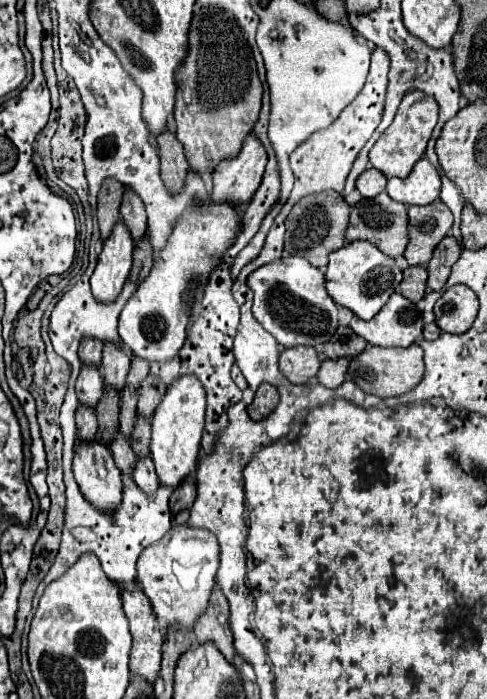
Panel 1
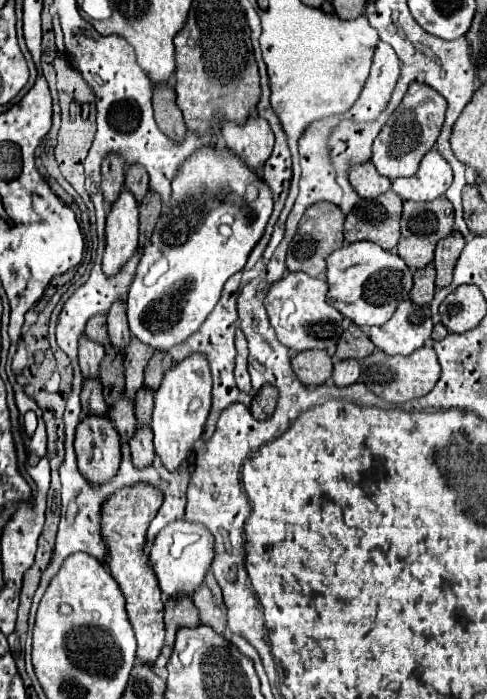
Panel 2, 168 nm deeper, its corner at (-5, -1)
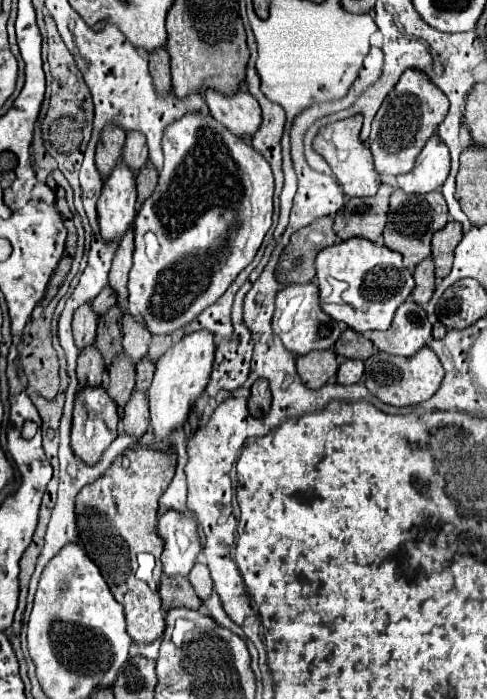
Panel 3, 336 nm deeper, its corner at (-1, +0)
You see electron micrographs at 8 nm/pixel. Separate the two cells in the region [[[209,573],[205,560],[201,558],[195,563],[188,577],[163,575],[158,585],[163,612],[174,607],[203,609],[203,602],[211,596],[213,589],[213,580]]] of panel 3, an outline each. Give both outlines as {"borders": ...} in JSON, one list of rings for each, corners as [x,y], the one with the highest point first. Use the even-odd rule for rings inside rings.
{"borders":[[[[203,558],[199,559],[198,563],[195,563],[195,566],[189,572],[189,582],[197,592],[197,596],[199,596],[201,602],[206,601],[212,593],[213,580],[211,580],[209,573],[209,568]]],[[[163,575],[160,580],[158,590],[162,599],[164,613],[174,607],[184,607],[193,610],[203,609],[203,602],[200,601],[188,577],[166,577]]]]}

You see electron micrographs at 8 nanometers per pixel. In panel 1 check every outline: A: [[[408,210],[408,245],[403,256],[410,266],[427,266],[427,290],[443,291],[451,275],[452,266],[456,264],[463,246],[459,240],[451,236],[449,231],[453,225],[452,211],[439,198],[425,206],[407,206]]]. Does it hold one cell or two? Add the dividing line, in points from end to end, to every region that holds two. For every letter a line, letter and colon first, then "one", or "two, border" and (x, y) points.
A: two, border (448, 233), (433, 248), (427, 265)

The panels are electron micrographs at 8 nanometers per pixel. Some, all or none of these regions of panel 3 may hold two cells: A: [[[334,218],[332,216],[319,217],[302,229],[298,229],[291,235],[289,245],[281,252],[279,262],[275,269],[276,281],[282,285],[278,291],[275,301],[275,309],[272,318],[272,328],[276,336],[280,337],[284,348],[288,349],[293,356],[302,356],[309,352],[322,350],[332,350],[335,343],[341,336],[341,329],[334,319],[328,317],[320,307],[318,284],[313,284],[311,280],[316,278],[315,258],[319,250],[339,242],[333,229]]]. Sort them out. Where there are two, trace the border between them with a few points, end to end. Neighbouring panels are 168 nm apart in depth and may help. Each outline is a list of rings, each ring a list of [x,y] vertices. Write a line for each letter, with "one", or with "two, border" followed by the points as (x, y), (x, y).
A: two, border (310, 282), (291, 283), (282, 287)

